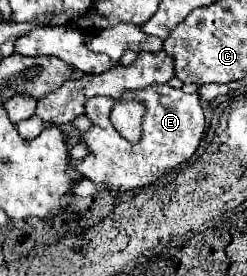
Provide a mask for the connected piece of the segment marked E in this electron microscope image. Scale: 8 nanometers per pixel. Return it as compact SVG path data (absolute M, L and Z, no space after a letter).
M155 84L145 90L135 90L135 94L133 90L125 90L121 100L135 100L145 106L141 140L131 144L111 124L109 116L117 102L115 98L89 98L85 104L85 116L93 122L93 126L79 140L87 146L89 154L77 166L77 172L103 190L127 192L153 184L163 172L175 168L195 154L205 132L205 110L197 94L185 94L181 88L173 88L169 84Z

